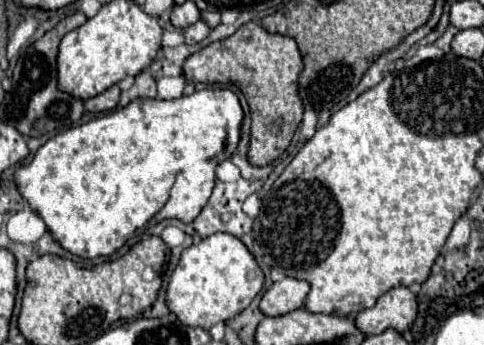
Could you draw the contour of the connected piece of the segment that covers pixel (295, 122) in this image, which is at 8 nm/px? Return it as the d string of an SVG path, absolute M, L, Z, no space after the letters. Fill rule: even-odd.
M259 23L241 25L231 37L199 49L183 63L183 77L199 83L233 83L245 95L251 109L251 137L247 159L263 167L273 163L287 149L303 119L303 105L297 95L297 77L303 69L297 43L285 35L267 33Z

